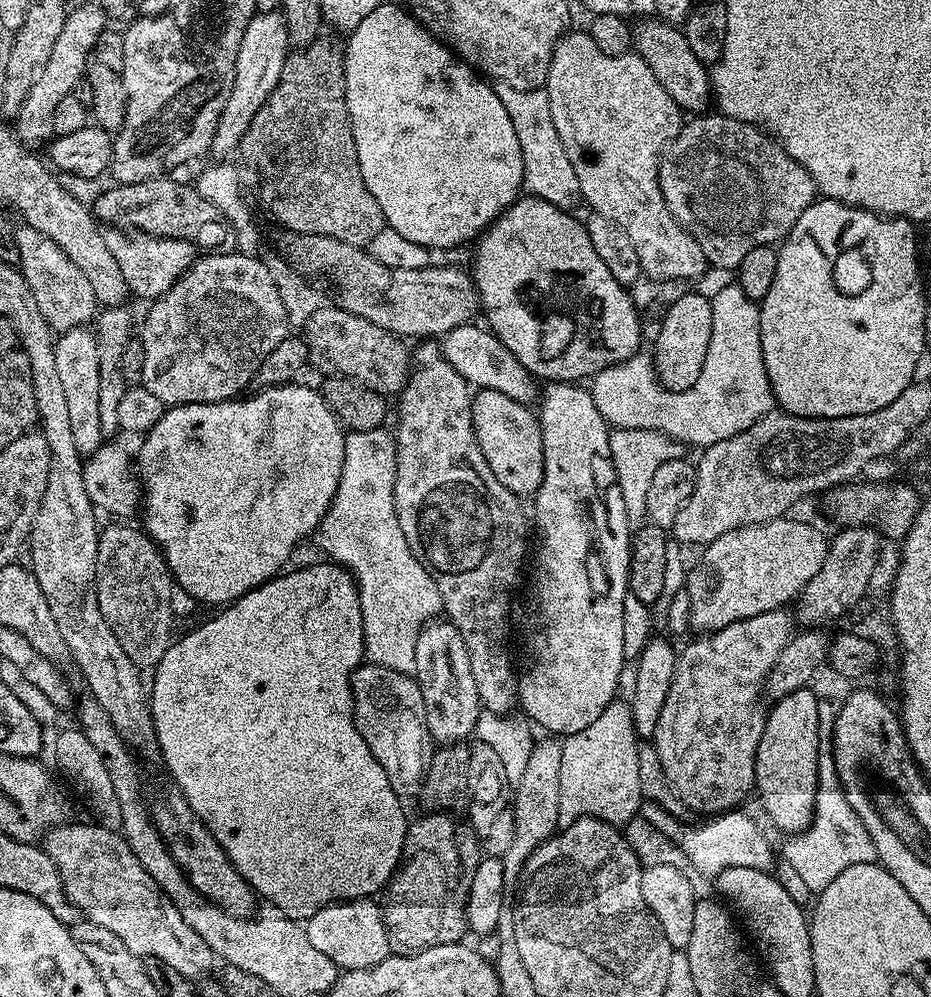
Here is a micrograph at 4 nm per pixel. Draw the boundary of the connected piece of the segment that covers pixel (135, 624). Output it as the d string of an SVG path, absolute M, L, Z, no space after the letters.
M124 522L104 527L99 531L98 558L95 560L95 586L93 592L98 598L98 608L102 618L113 631L126 656L139 668L156 667L172 641L170 624L174 617L170 608L170 592L174 585L171 572L160 553L160 549L151 540L147 541L147 533L139 527L126 526Z

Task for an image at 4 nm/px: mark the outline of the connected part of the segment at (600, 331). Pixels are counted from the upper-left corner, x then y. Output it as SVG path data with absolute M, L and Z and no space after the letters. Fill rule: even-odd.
M521 195L494 223L480 233L474 244L476 253L472 256L472 268L470 267L470 275L476 284L476 292L480 295L482 316L488 319L487 327L506 346L506 350L510 350L510 354L514 354L514 358L518 358L518 362L522 362L522 366L526 366L526 370L531 372L533 377L539 378L541 381L544 379L544 382L580 382L583 381L583 376L591 378L606 366L614 366L618 362L630 358L642 344L640 314L632 301L629 289L614 280L613 275L610 274L605 263L594 250L585 225L580 220L576 221L571 216L572 214L571 211L554 206L536 196Z

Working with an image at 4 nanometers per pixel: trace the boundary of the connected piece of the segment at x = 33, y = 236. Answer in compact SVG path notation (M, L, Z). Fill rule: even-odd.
M21 223L19 227L15 229L20 259L18 267L34 294L34 302L38 302L42 318L46 318L49 328L60 334L87 325L87 320L91 321L98 312L98 303L89 279L74 266L59 246L46 238L46 234L38 234L38 230L26 223Z

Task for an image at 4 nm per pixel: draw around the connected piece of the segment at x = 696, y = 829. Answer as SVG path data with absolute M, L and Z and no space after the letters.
M644 802L640 805L638 816L650 822L655 829L660 830L662 834L666 834L668 838L682 848L689 865L696 867L698 871L705 872L709 878L715 878L720 872L728 867L754 867L759 869L771 869L772 866L772 848L768 845L768 840L764 837L764 832L747 816L746 813L740 812L744 810L728 810L723 814L713 818L708 818L705 824L683 824L676 816L668 813L669 809L665 805L655 802Z

